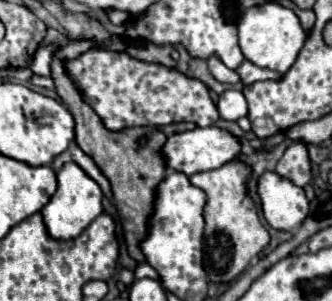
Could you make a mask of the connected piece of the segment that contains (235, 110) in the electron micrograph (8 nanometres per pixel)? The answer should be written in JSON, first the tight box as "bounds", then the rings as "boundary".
{"bounds":[216,90,248,120],"boundary":[[[226,90],[224,94],[220,94],[216,106],[218,106],[222,120],[238,120],[238,118],[248,114],[246,98],[238,90]]]}

